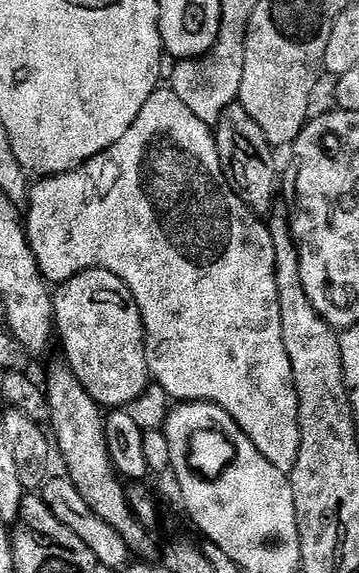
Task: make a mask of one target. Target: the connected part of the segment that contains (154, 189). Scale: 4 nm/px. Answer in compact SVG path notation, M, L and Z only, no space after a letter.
M159 88L150 96L148 103L144 103L144 111L136 115L136 123L132 123L132 127L128 127L128 132L121 139L116 139L112 147L108 147L90 161L85 161L82 166L70 173L35 180L29 186L26 207L26 211L24 209L26 237L30 240L30 246L36 255L36 263L47 282L67 281L85 269L112 271L112 275L116 275L128 287L128 291L140 307L142 325L146 328L146 362L150 368L153 384L164 387L169 397L178 403L210 401L213 405L219 405L221 409L228 411L228 415L232 415L232 419L242 428L244 435L252 439L257 451L268 459L268 463L272 463L272 467L276 467L284 474L290 474L296 467L296 459L300 453L300 423L298 396L292 379L292 363L284 347L284 331L280 323L274 234L270 232L269 224L248 208L234 193L234 188L227 183L211 126L196 119L196 115L192 115L192 111L188 111L188 106L169 88Z

